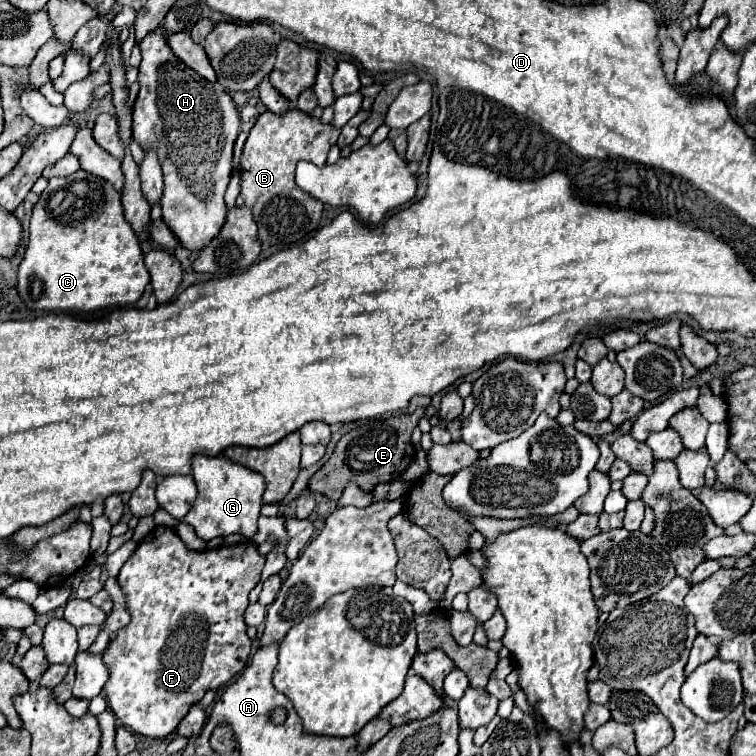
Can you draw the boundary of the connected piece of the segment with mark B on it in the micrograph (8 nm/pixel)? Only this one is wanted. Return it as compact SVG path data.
M296 108L284 114L264 112L258 116L246 138L240 160L242 192L236 200L236 206L248 206L252 210L254 222L258 224L260 240L264 244L296 244L306 242L314 236L316 228L320 226L322 202L296 186L294 170L300 160L324 166L328 150L336 144L338 134L338 128L322 124L320 118L312 118Z

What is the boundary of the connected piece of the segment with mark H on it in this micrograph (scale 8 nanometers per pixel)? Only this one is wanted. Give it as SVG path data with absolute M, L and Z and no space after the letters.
M160 26L140 42L140 94L132 112L132 134L144 150L156 150L162 164L164 192L160 206L164 222L184 248L200 252L226 222L224 192L232 174L232 150L240 134L240 116L232 98L188 68L168 48L166 38L168 30Z

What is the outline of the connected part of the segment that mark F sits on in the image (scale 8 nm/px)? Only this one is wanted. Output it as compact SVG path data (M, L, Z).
M156 526L138 544L118 574L132 620L116 634L116 640L110 642L106 652L110 680L104 686L104 696L124 726L148 738L166 738L178 728L192 704L246 668L252 640L246 636L244 610L248 608L250 590L260 582L264 558L256 550L256 544L248 540L212 550L190 550L178 538L176 530L168 526Z

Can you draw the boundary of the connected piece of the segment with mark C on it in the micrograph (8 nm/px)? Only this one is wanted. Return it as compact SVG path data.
M78 170L66 178L52 178L40 194L30 220L30 242L18 270L18 294L32 310L96 312L134 304L150 282L140 242L124 218L120 194L102 178Z

